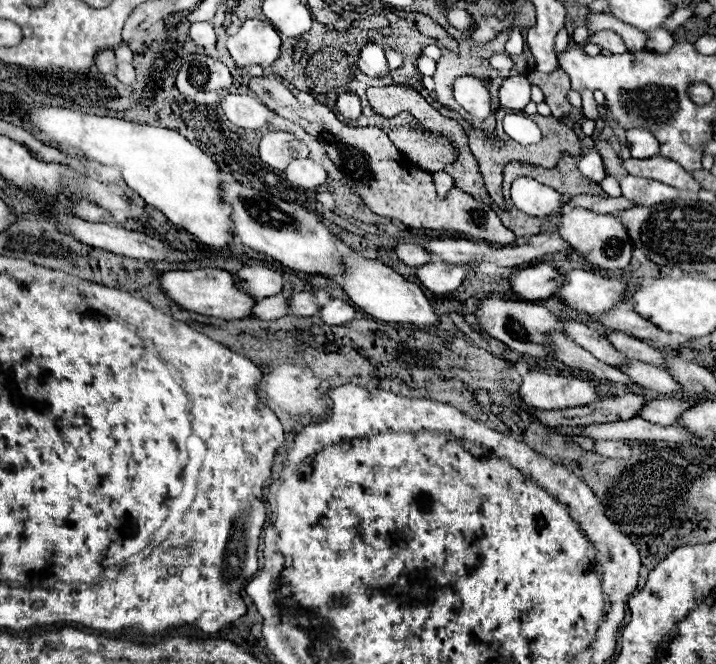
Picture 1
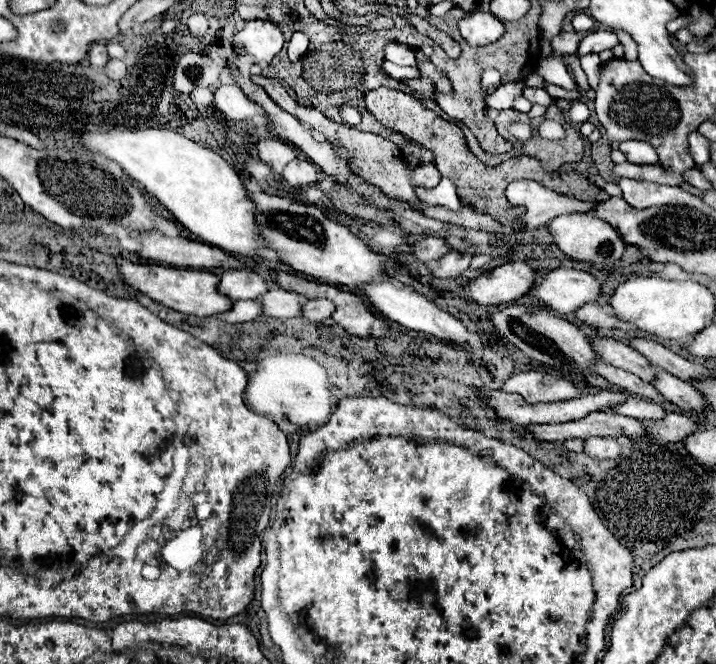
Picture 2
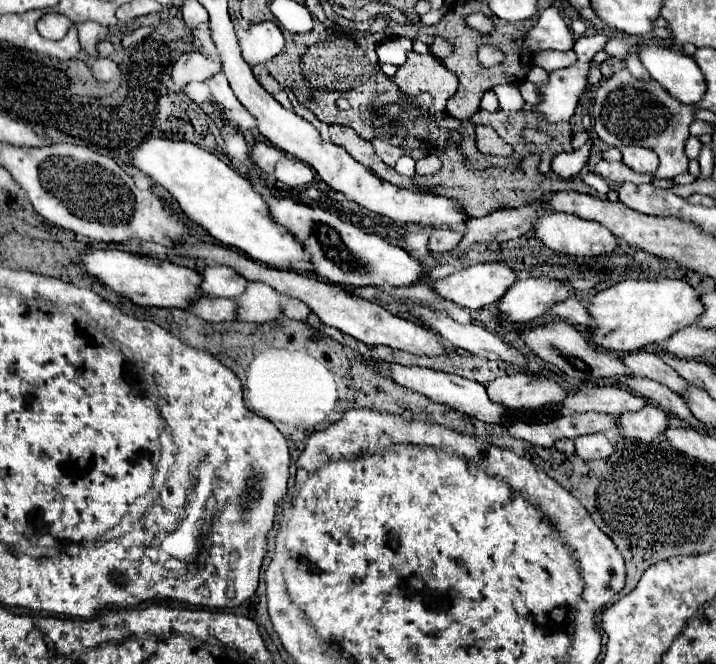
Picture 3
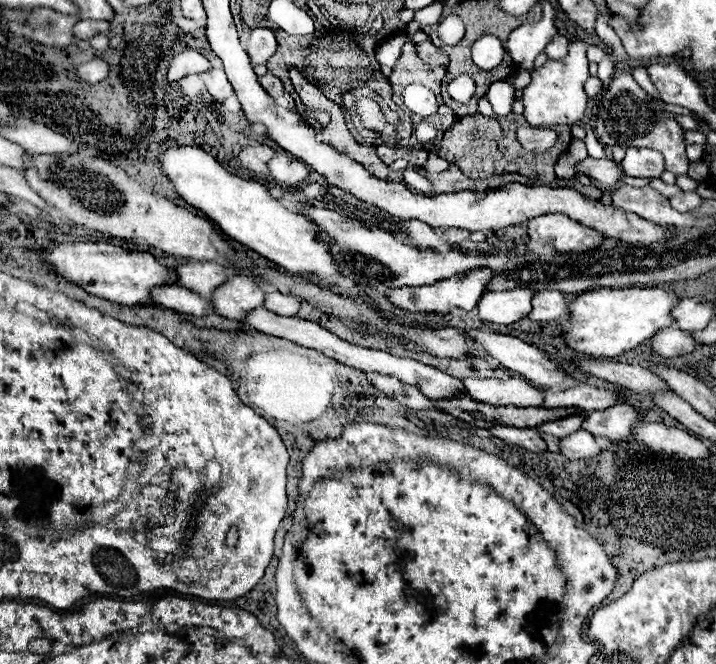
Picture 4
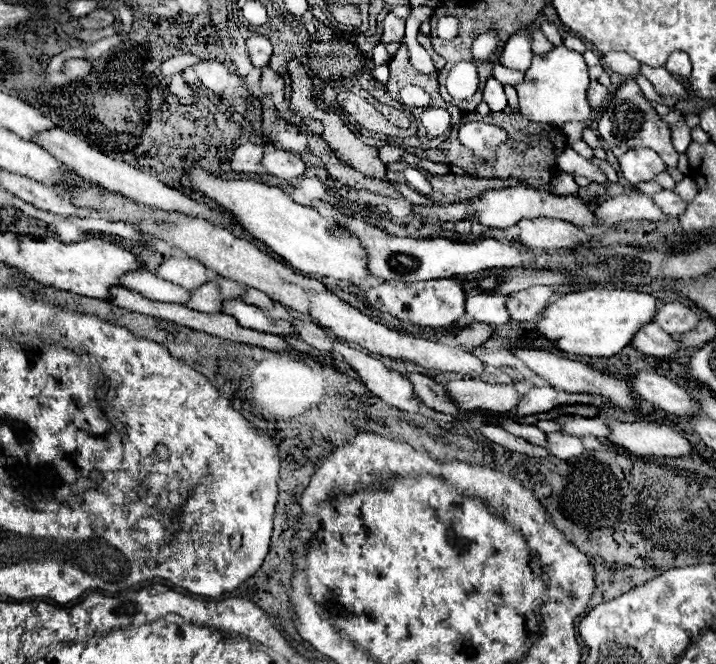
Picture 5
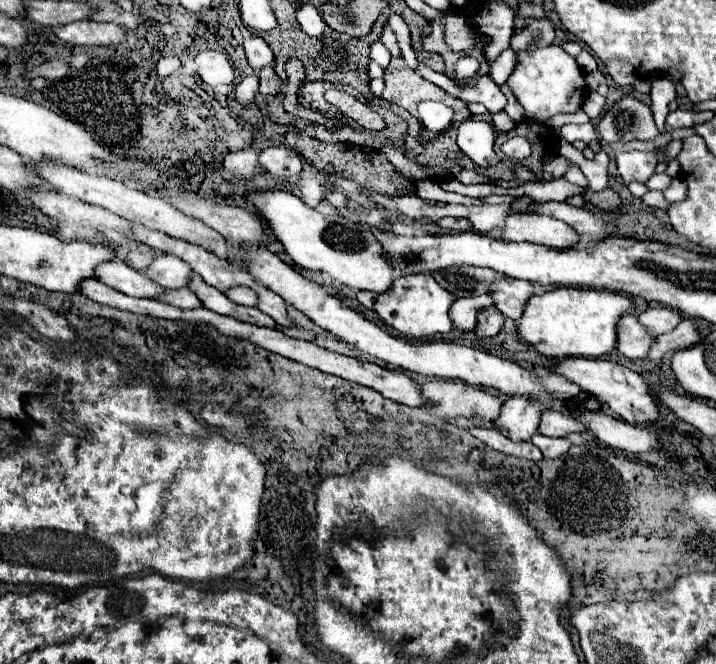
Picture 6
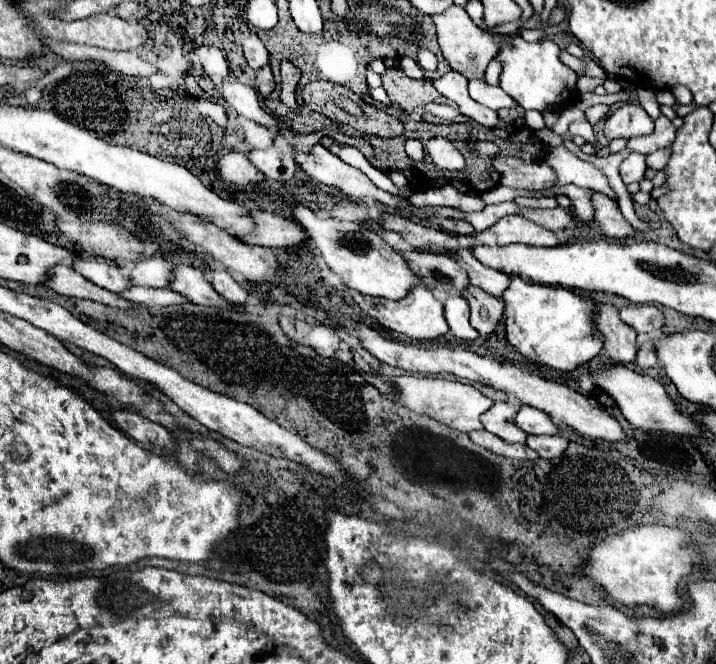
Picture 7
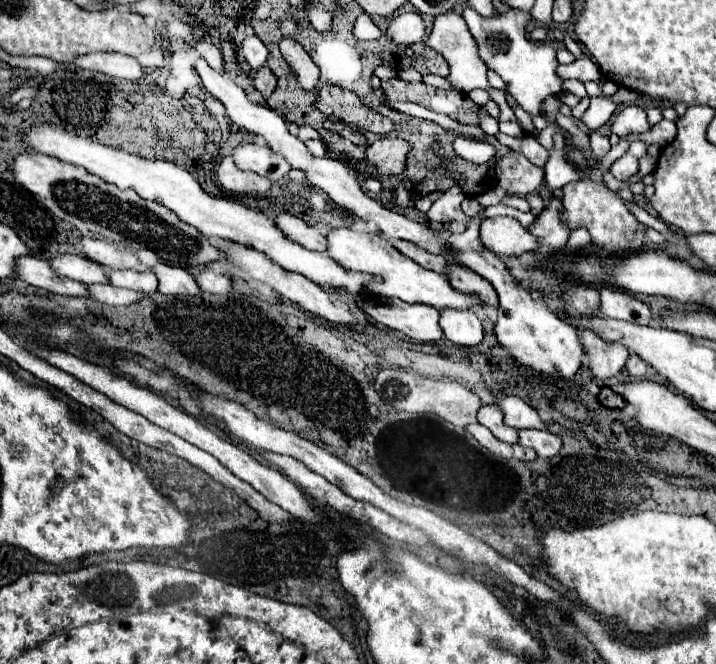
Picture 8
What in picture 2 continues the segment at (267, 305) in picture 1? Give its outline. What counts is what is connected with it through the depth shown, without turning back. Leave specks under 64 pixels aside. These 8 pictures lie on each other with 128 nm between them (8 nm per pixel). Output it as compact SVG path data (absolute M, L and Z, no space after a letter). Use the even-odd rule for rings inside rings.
M238 300L232 304L232 312L218 314L220 320L242 322L242 320L258 320L262 316L262 302L260 300Z

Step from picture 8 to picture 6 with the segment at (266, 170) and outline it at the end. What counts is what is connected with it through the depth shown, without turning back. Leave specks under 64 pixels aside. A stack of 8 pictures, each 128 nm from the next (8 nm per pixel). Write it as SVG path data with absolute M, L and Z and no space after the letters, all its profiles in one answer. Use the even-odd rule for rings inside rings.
M272 146L260 152L260 164L272 174L272 176L296 176L302 172L302 158L284 146Z

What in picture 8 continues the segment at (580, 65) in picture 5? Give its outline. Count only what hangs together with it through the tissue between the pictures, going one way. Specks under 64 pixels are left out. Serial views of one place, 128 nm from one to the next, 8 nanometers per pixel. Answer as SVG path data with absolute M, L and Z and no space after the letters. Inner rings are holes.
M470 8L462 12L472 36L478 40L480 56L490 70L494 70L506 84L506 92L514 96L514 100L532 116L540 114L540 106L548 96L556 96L564 92L562 78L556 74L558 61L556 50L547 43L533 42L526 39L526 22L530 20L530 12L512 8L504 16L482 18Z

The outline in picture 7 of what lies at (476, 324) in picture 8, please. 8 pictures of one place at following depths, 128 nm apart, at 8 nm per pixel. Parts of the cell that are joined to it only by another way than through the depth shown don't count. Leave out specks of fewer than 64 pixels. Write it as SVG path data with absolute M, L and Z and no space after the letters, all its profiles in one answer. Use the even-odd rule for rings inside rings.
M462 296L448 298L444 302L444 314L446 314L446 322L450 326L450 332L456 338L474 340L474 338L480 336L468 322L468 302L466 302L466 298L462 298Z

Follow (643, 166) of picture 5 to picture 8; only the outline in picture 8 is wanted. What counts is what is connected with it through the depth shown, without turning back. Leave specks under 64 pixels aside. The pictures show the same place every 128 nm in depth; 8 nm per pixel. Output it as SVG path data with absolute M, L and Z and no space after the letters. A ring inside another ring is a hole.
M624 154L622 158L618 158L612 166L610 166L610 172L616 180L628 180L632 176L638 174L638 158L634 156L628 156Z

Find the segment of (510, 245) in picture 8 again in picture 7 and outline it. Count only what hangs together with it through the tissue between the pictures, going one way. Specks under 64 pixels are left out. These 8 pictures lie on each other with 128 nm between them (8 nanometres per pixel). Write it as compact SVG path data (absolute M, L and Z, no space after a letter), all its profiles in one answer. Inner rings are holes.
M504 216L490 230L496 232L498 244L532 244L532 246L558 246L560 238L554 230L538 226L524 216Z

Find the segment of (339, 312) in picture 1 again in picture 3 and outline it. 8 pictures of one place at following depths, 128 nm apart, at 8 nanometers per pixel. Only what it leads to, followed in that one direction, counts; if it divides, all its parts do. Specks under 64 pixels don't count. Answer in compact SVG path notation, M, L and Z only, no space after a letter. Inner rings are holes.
M282 296L282 308L284 308L284 316L294 320L306 320L308 314L312 312L304 302L288 298L288 296Z

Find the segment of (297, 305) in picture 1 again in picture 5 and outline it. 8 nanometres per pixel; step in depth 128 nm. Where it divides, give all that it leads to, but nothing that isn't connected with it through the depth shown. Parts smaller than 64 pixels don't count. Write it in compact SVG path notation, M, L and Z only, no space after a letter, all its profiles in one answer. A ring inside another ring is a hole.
M218 276L218 280L212 280L210 284L204 284L202 288L196 288L190 292L188 308L194 308L198 312L208 312L208 314L220 314L222 312L222 302L226 300L242 300L246 294L246 286Z

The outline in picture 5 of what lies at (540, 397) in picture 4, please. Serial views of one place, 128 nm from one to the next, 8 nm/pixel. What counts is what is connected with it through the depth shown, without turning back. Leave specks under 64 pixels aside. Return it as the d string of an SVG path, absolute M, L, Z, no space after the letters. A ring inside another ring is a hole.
M478 378L452 380L446 382L446 388L462 408L494 408L494 412L510 412L522 398L514 384L488 384Z

